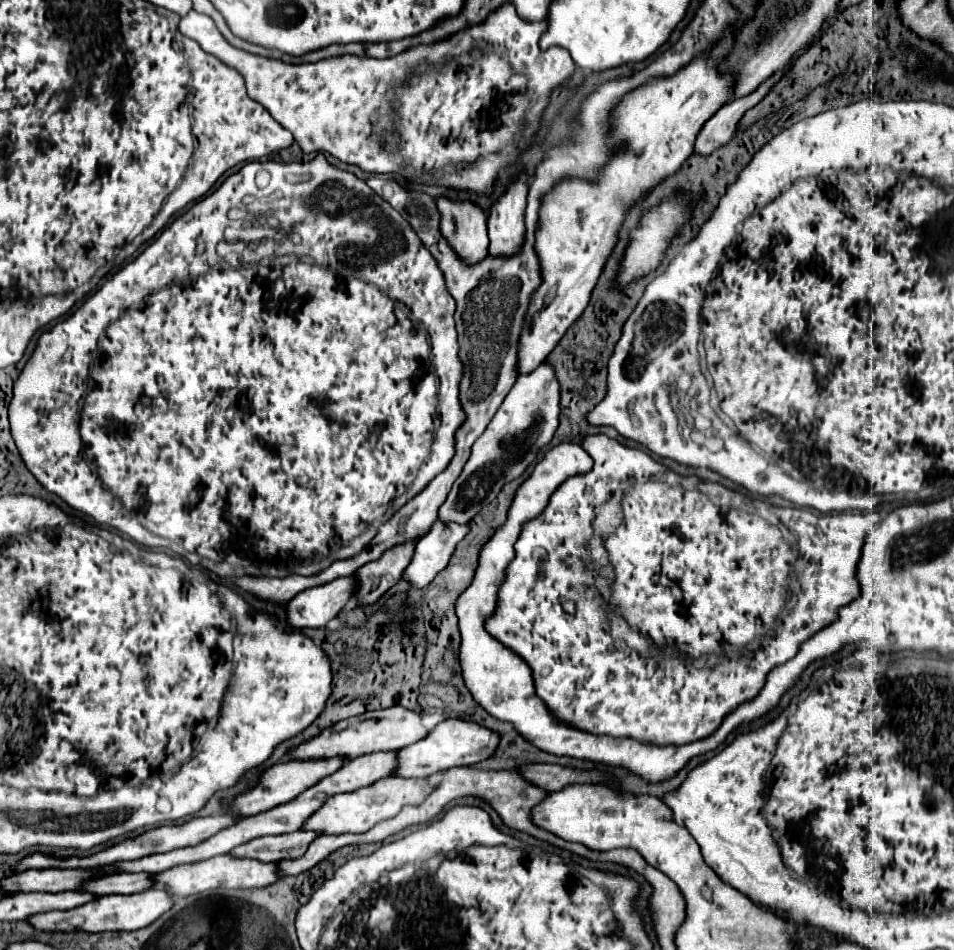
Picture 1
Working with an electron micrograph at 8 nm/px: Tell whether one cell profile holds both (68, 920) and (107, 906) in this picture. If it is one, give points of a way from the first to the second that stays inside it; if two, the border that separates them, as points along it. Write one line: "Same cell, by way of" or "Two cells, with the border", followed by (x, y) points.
Same cell, by way of (87, 912)

